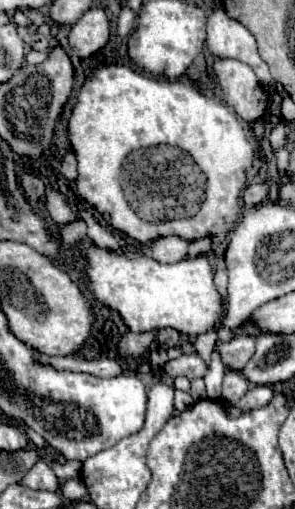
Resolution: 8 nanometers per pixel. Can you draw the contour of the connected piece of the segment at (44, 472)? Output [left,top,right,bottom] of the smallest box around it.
[22,460,60,490]

